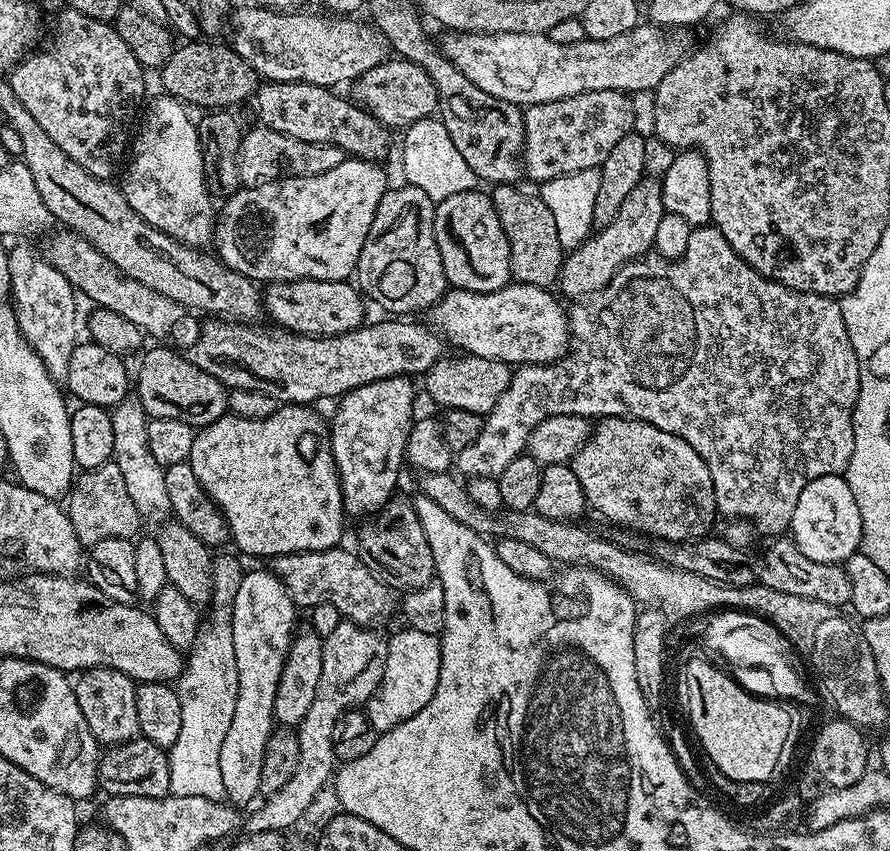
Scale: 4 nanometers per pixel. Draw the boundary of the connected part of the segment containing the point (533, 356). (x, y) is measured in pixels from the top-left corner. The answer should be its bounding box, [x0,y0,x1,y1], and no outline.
[430,282,570,366]

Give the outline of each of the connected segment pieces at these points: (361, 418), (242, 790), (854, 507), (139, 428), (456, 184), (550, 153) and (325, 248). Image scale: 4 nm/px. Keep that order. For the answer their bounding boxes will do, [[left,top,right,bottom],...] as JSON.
[[330,376,416,517],[218,570,298,806],[790,475,862,565],[111,398,172,526],[402,116,479,203],[522,90,636,182],[214,158,390,282]]

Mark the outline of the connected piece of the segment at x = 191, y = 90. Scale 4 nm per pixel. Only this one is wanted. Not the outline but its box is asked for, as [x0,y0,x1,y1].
[158,42,262,110]

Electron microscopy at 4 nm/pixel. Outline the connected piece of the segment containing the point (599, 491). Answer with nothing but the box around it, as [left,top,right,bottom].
[571,416,718,540]

